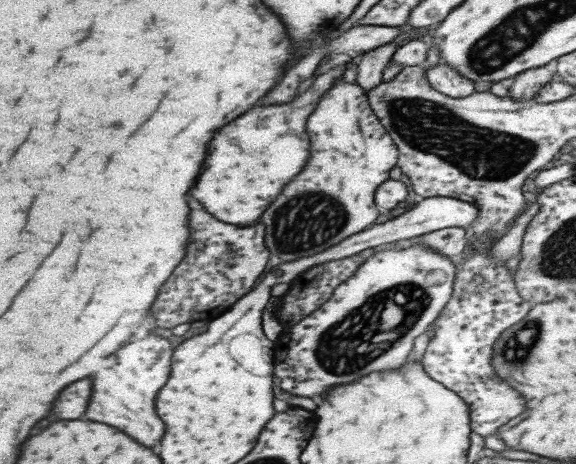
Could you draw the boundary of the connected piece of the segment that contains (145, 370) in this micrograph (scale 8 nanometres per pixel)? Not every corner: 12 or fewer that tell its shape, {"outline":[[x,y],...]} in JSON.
{"outline":[[153,334],[91,376],[83,416],[151,448],[169,376],[169,342]]}

